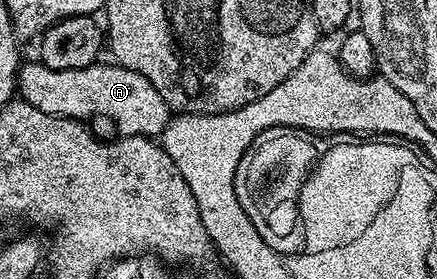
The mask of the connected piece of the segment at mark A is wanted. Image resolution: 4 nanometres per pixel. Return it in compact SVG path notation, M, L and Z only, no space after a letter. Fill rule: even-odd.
M39 61L25 62L18 72L18 95L23 102L34 105L34 109L42 109L47 115L61 115L67 119L88 121L91 115L105 115L114 126L117 127L121 136L146 135L156 137L164 130L170 118L170 108L167 101L134 69L126 69L115 62L97 61L82 69L50 69L46 64Z

